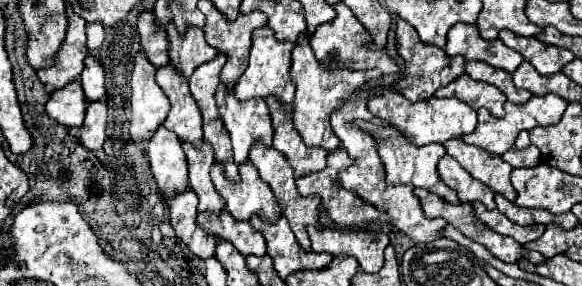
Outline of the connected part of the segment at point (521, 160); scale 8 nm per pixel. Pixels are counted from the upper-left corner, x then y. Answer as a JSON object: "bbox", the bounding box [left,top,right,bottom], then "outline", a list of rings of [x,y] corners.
{"bbox":[506,145,540,167],"outline":[[[530,145],[526,149],[508,149],[506,151],[506,163],[510,163],[512,167],[536,167],[540,163],[540,149]]]}

